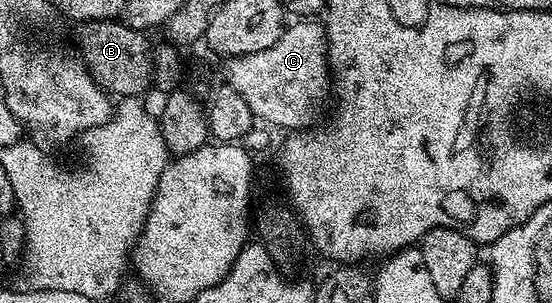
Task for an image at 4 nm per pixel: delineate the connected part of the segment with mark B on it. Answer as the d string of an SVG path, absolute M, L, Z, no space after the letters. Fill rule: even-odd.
M117 18L87 20L76 25L79 55L89 67L91 78L106 92L117 98L137 98L150 90L154 79L153 57L149 50L149 36L137 32Z

